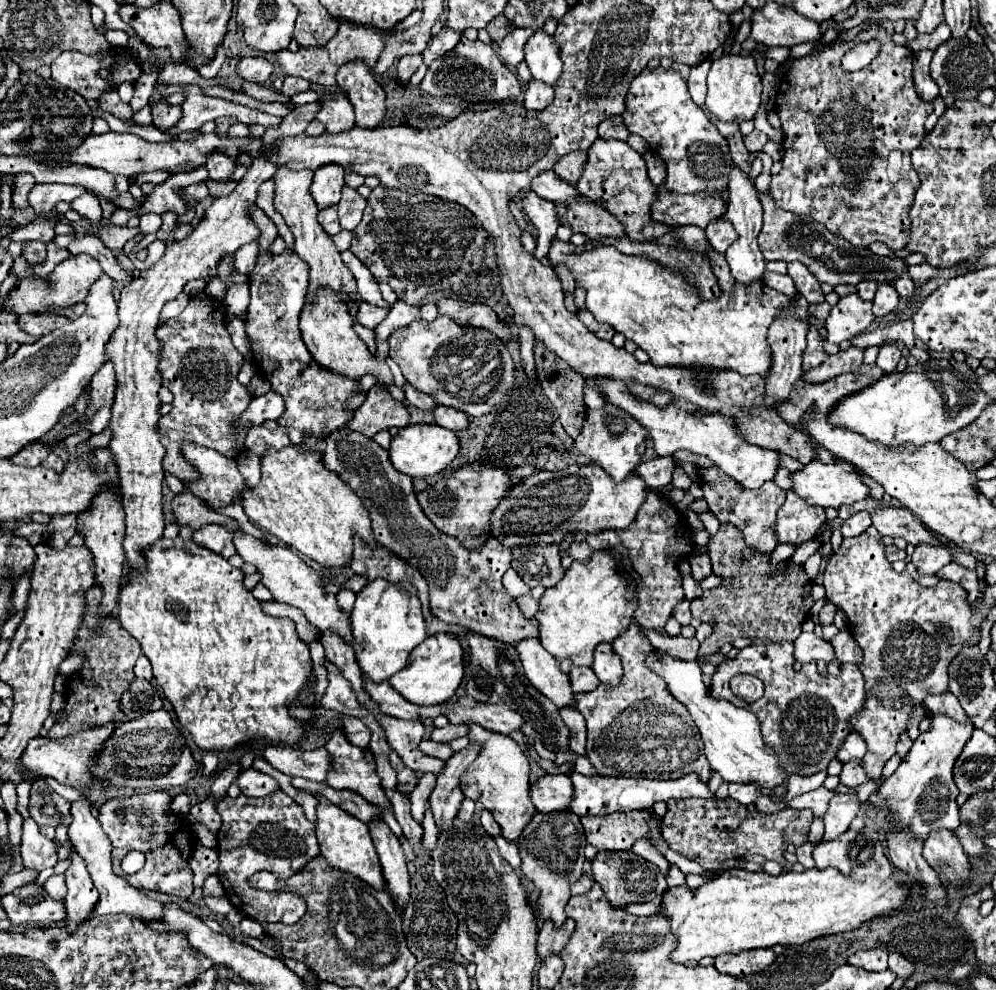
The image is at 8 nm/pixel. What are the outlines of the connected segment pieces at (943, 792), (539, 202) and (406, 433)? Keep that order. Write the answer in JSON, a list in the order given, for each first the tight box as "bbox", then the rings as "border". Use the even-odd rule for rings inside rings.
[{"bbox":[865,716,973,840],"border":[[[933,716],[931,730],[915,740],[913,748],[903,758],[895,774],[883,780],[877,794],[885,798],[885,806],[875,806],[871,802],[865,804],[865,816],[869,822],[885,834],[909,832],[919,840],[927,840],[929,834],[943,828],[955,830],[961,820],[959,806],[955,802],[959,790],[953,782],[953,764],[973,730],[973,724],[959,724],[947,716]],[[903,824],[907,824],[907,828]]]},{"bbox":[523,192,559,260],"border":[[[529,192],[523,198],[523,210],[527,214],[527,218],[535,224],[535,228],[539,230],[537,236],[537,248],[533,252],[533,256],[537,260],[545,260],[547,250],[549,250],[549,236],[555,236],[557,226],[559,226],[559,214],[557,214],[557,206],[549,200],[539,198],[535,192]]]},{"bbox":[389,424,459,478],"border":[[[409,424],[401,428],[399,434],[391,440],[389,460],[399,472],[409,474],[411,478],[419,476],[427,478],[447,468],[451,460],[457,456],[457,452],[459,452],[459,440],[451,430],[441,428],[437,424]]]}]

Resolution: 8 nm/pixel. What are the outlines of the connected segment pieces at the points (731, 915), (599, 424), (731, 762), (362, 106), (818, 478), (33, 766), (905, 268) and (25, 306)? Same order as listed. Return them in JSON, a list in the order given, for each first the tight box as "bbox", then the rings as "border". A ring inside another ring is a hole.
[{"bbox":[661,868,907,964],"border":[[[733,868],[733,870],[725,870],[719,878],[715,880],[709,880],[707,884],[703,884],[701,888],[697,890],[691,890],[687,884],[683,886],[675,886],[675,888],[669,888],[665,894],[663,894],[663,900],[661,900],[661,912],[663,916],[667,918],[669,922],[669,928],[671,928],[671,934],[677,938],[677,948],[671,952],[671,960],[675,962],[681,962],[685,964],[687,960],[701,960],[705,956],[721,956],[721,954],[737,954],[741,950],[753,950],[753,948],[771,948],[775,944],[781,944],[781,946],[797,946],[797,944],[805,944],[813,938],[819,938],[819,936],[827,936],[827,934],[837,934],[837,932],[847,932],[847,930],[853,930],[853,928],[859,928],[863,922],[875,918],[875,916],[881,916],[881,914],[893,914],[897,908],[903,906],[905,898],[907,898],[907,888],[901,886],[901,882],[897,882],[895,878],[887,878],[887,880],[849,880],[845,876],[839,876],[841,872],[837,872],[835,868],[827,868],[827,870],[805,870],[801,874],[797,872],[783,872],[781,876],[769,876],[767,872],[749,872],[749,870],[743,870],[743,868]]]},{"bbox":[575,404,645,482],"border":[[[605,404],[603,408],[591,410],[587,414],[583,430],[575,438],[575,450],[601,466],[615,482],[623,482],[629,474],[635,472],[645,454],[645,428],[641,428],[641,424],[637,424],[637,420],[633,420],[627,412]]]},{"bbox":[645,650,787,794],"border":[[[653,650],[647,654],[645,664],[665,680],[669,692],[673,698],[677,698],[681,704],[687,706],[691,718],[695,720],[701,740],[705,744],[705,756],[715,772],[723,776],[727,782],[757,782],[763,788],[763,794],[773,794],[775,786],[783,784],[787,778],[785,772],[781,772],[781,766],[777,764],[777,756],[771,748],[767,748],[761,740],[761,728],[757,716],[745,708],[737,708],[735,704],[713,698],[709,688],[701,680],[701,668],[697,660],[679,660],[673,658],[667,652]]]},{"bbox":[337,62,387,128],"border":[[[349,62],[337,72],[337,86],[347,90],[347,98],[355,108],[355,124],[361,128],[377,128],[387,112],[385,92],[375,81],[370,69],[361,62]]]},{"bbox":[789,460,869,508],"border":[[[813,460],[803,470],[791,472],[789,480],[793,484],[791,490],[811,506],[839,508],[841,504],[855,504],[855,502],[869,496],[869,488],[859,480],[859,474],[853,470],[853,466],[849,462],[843,462],[843,460],[831,462],[831,464],[823,464],[819,460]]]},{"bbox":[19,726,115,788],"border":[[[103,726],[103,728],[97,728],[97,730],[83,730],[83,732],[77,732],[73,736],[67,736],[65,740],[51,740],[51,738],[43,738],[43,736],[37,736],[33,740],[29,740],[25,752],[21,754],[19,762],[39,774],[39,776],[51,776],[55,780],[59,780],[61,784],[65,786],[73,786],[73,788],[83,788],[93,776],[89,776],[89,756],[93,756],[93,752],[97,748],[101,748],[101,740],[105,740],[105,736],[111,736],[115,726]]]},{"bbox":[759,194,909,286],"border":[[[761,194],[763,202],[763,228],[759,232],[759,248],[765,260],[785,260],[805,264],[819,282],[831,286],[853,284],[861,280],[873,280],[875,284],[893,284],[901,274],[909,274],[909,264],[899,256],[877,256],[869,248],[855,248],[841,236],[831,234],[823,224],[817,224],[809,216],[797,216],[793,212],[781,212],[773,204],[769,194]]]},{"bbox":[5,254,101,316],"border":[[[79,254],[69,260],[63,260],[55,266],[55,270],[47,278],[25,278],[17,286],[11,288],[9,298],[5,300],[5,308],[13,314],[21,316],[25,312],[49,312],[51,306],[69,306],[75,302],[85,300],[85,292],[89,290],[89,284],[101,276],[101,266],[91,256]]]}]

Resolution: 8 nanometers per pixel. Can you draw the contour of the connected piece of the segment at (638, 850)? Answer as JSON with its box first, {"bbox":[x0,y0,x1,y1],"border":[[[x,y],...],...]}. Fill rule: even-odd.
{"bbox":[632,839,669,872],"border":[[[640,839],[633,845],[632,850],[637,855],[649,860],[649,862],[653,862],[661,872],[667,872],[669,862],[665,860],[665,856],[663,856],[663,854],[651,844],[651,842]]]}

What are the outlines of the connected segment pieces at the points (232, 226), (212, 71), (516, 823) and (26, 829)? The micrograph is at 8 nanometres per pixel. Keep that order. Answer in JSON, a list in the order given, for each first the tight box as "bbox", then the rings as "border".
[{"bbox":[107,104,317,570],"border":[[[303,104],[303,106],[297,106],[289,116],[285,116],[281,124],[265,128],[265,134],[261,136],[259,156],[255,158],[253,168],[249,168],[245,178],[237,182],[237,188],[233,190],[233,194],[225,198],[217,198],[207,208],[203,222],[195,228],[195,232],[187,240],[171,242],[165,250],[165,256],[157,264],[153,264],[149,270],[141,272],[141,276],[135,278],[121,292],[119,326],[113,332],[113,340],[109,340],[109,352],[107,352],[117,372],[117,392],[115,392],[115,402],[113,402],[111,420],[109,420],[113,438],[107,448],[113,454],[113,460],[117,464],[119,484],[123,492],[125,524],[127,524],[123,548],[125,548],[129,570],[147,568],[143,550],[155,544],[159,538],[163,538],[163,530],[165,530],[163,494],[161,494],[161,488],[163,488],[161,462],[165,456],[165,448],[161,444],[161,434],[157,428],[157,422],[161,418],[161,412],[159,412],[161,400],[157,398],[157,390],[161,388],[161,372],[157,370],[157,356],[159,356],[161,344],[155,338],[159,312],[167,300],[183,292],[183,286],[187,280],[217,278],[215,274],[217,266],[227,254],[233,254],[243,244],[257,240],[259,232],[257,232],[257,226],[251,222],[251,218],[247,218],[247,206],[255,204],[257,186],[275,174],[277,166],[269,158],[277,152],[277,146],[281,144],[281,140],[301,134],[307,128],[307,124],[313,120],[313,112],[317,112],[317,106]]]},{"bbox":[199,48,225,80],"border":[[[219,48],[219,50],[217,50],[215,60],[213,60],[213,62],[209,62],[209,64],[205,64],[205,66],[199,70],[201,78],[203,78],[203,80],[211,80],[211,78],[215,78],[215,76],[217,76],[217,70],[219,70],[219,68],[221,68],[221,64],[223,64],[223,60],[225,60],[225,50],[223,50],[223,48]]]},{"bbox":[461,722,535,842],"border":[[[465,722],[469,728],[469,742],[479,744],[481,752],[477,760],[461,774],[461,788],[463,794],[471,800],[477,800],[483,804],[485,810],[493,814],[497,824],[501,826],[501,832],[507,840],[517,842],[521,828],[533,818],[535,806],[529,798],[529,758],[519,748],[515,740],[511,740],[507,734],[491,732],[487,728],[481,728],[475,722]]]},{"bbox":[17,802,59,873],"border":[[[19,802],[17,812],[23,816],[21,856],[24,868],[40,873],[54,867],[59,861],[55,845],[40,833],[37,822],[27,812],[27,802]]]}]

